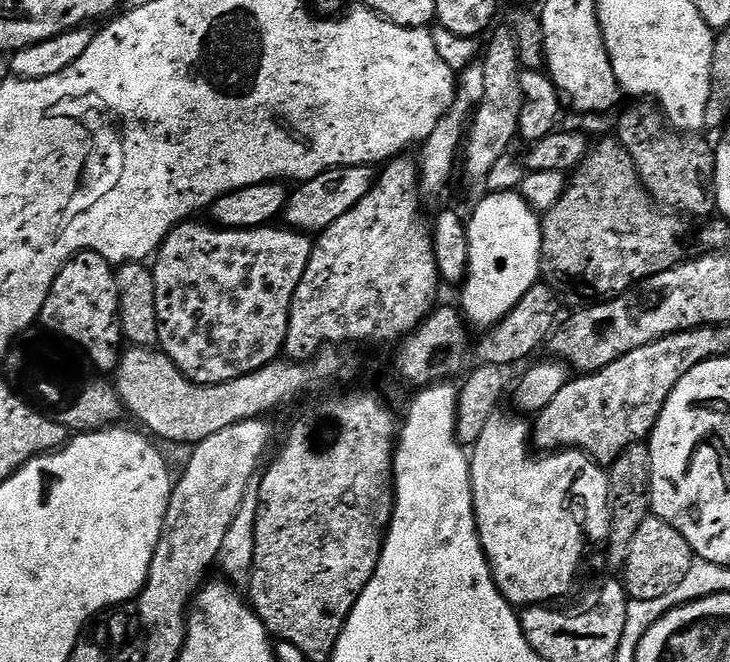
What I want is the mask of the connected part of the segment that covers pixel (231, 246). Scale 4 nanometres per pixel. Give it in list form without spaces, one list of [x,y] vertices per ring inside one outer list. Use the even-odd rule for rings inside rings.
[[[207,223],[191,224],[173,228],[154,256],[158,348],[195,384],[221,384],[272,363],[284,352],[294,290],[306,274],[313,241],[305,233],[284,226],[221,230]]]

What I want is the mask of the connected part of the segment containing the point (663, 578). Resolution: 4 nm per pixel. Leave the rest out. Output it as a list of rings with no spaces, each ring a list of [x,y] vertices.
[[[650,514],[644,519],[642,526],[638,526],[638,534],[634,534],[628,547],[628,556],[622,561],[622,583],[631,599],[659,598],[661,594],[674,590],[674,586],[678,586],[678,582],[686,578],[686,570],[690,570],[693,559],[690,542],[686,542],[686,538],[678,534],[674,526]]]

